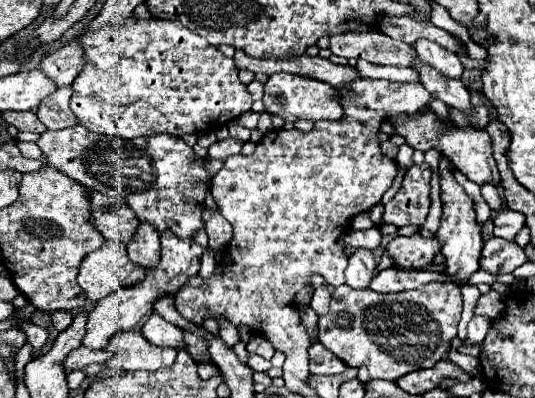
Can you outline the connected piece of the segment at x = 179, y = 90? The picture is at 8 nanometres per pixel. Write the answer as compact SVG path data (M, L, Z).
M131 16L121 26L101 26L79 36L85 64L73 80L71 110L79 124L97 134L137 138L149 134L171 132L173 136L201 134L217 130L227 122L251 110L251 96L247 86L239 82L237 66L231 58L209 46L201 36L185 28L179 20L139 20Z

